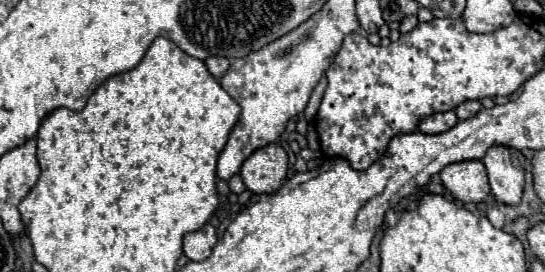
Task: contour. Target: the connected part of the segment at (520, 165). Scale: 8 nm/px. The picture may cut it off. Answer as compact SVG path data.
M492 146L482 158L492 194L498 202L516 206L524 190L524 156L508 146Z

